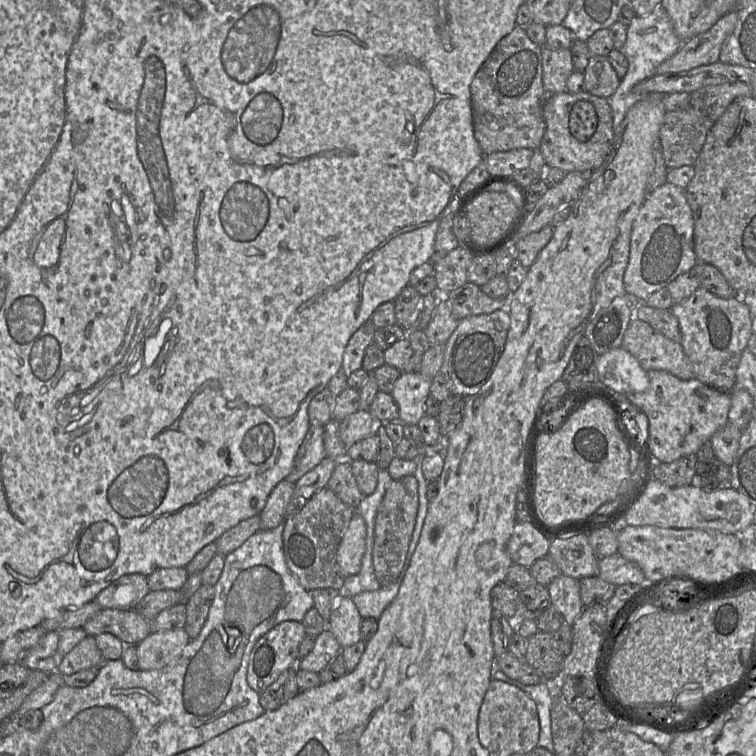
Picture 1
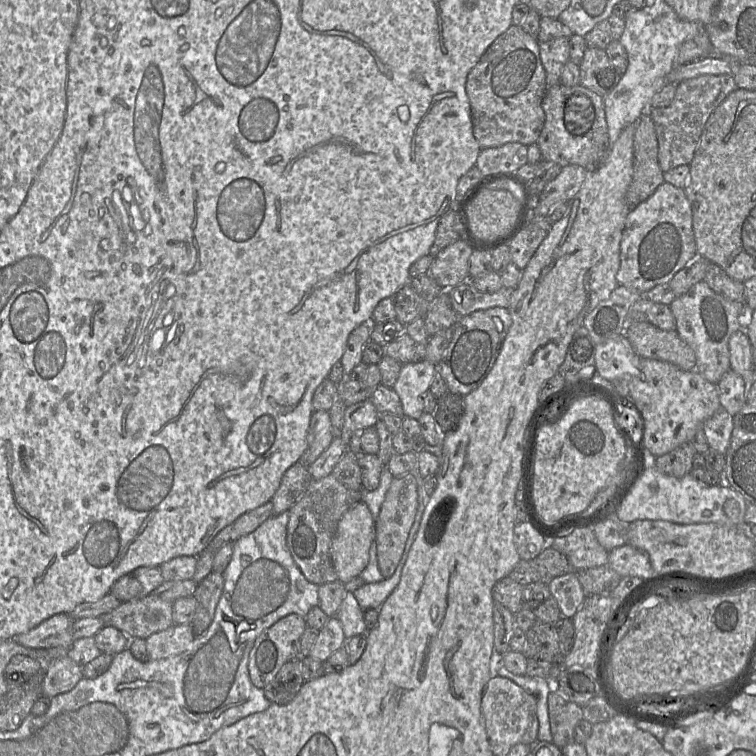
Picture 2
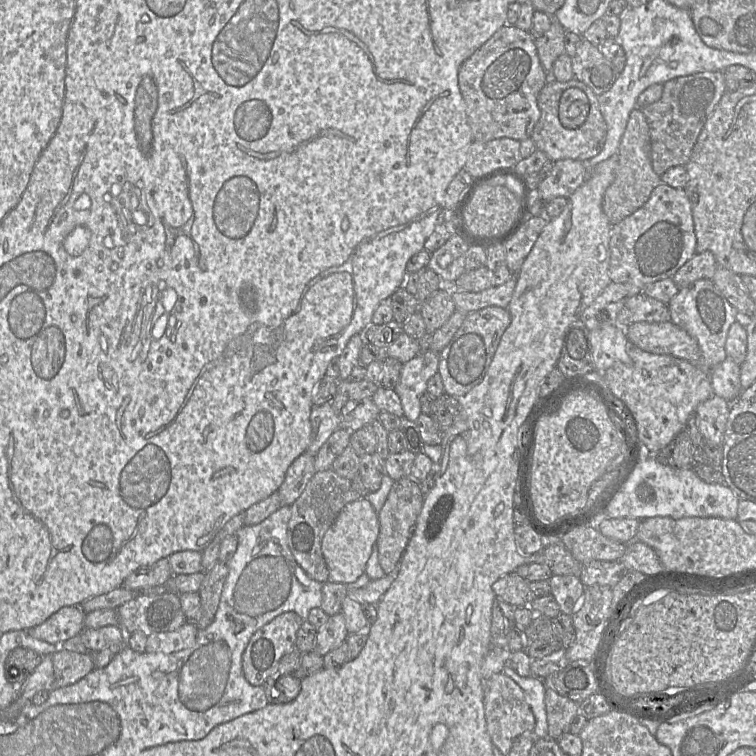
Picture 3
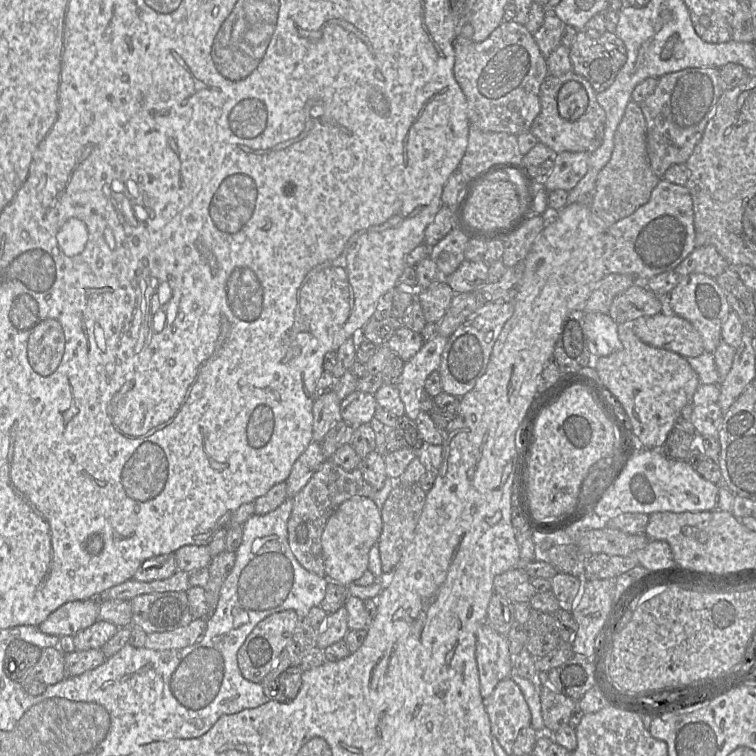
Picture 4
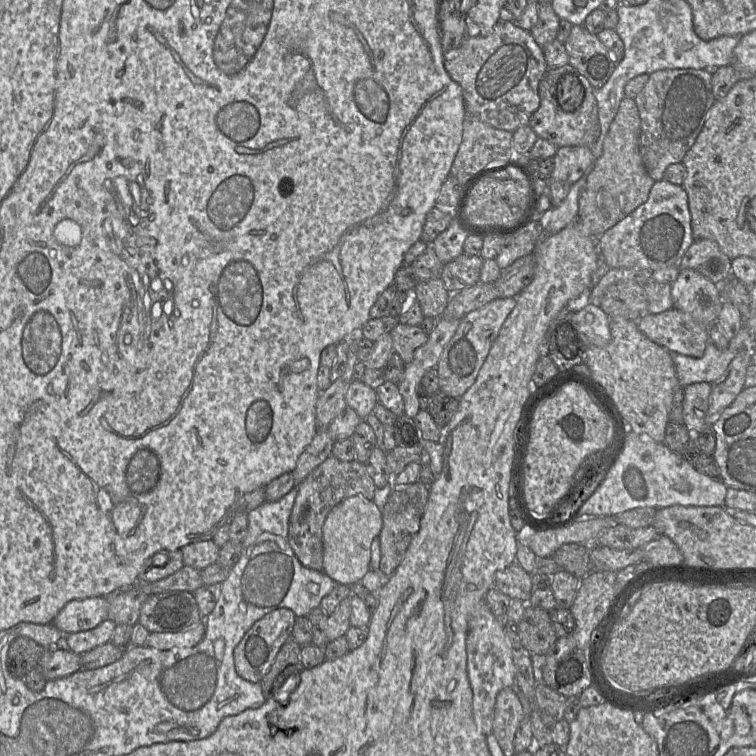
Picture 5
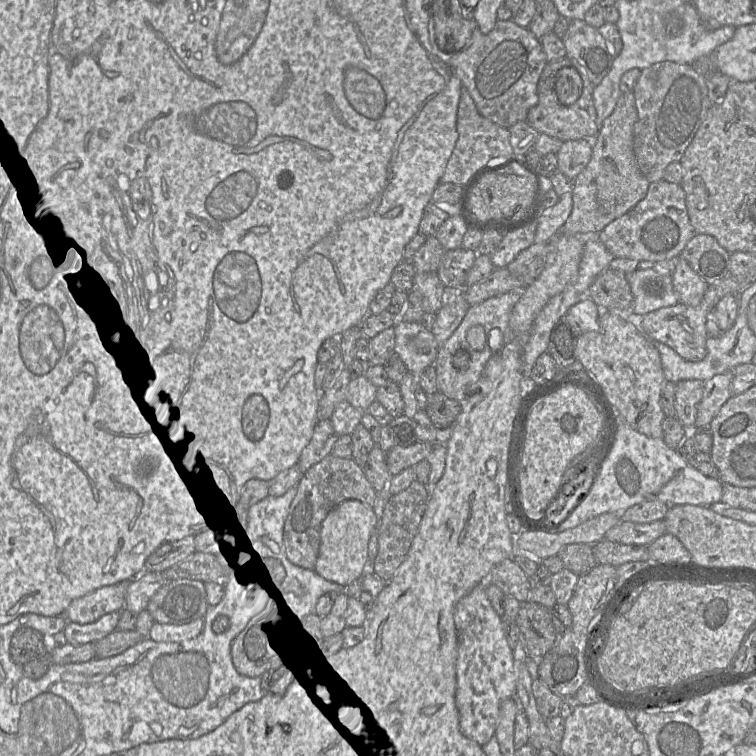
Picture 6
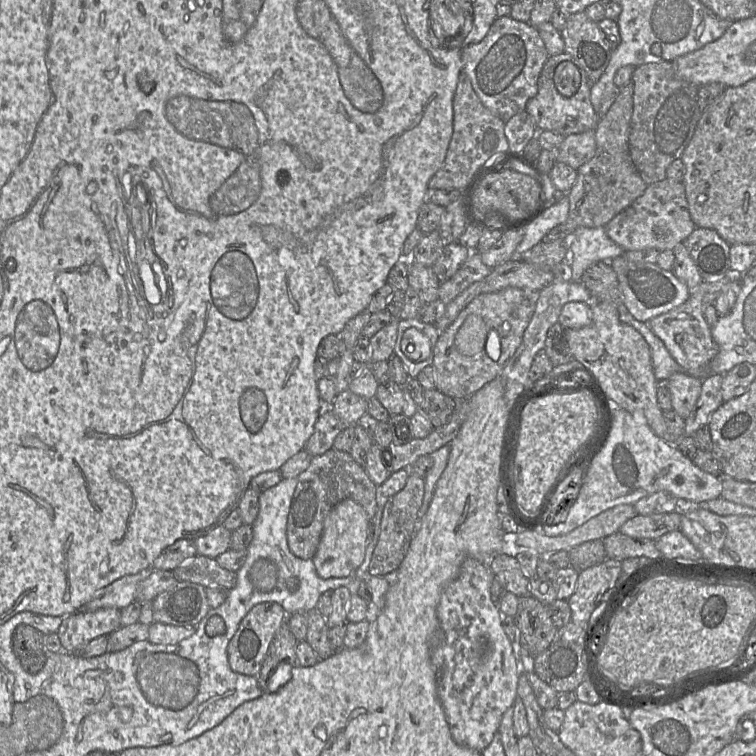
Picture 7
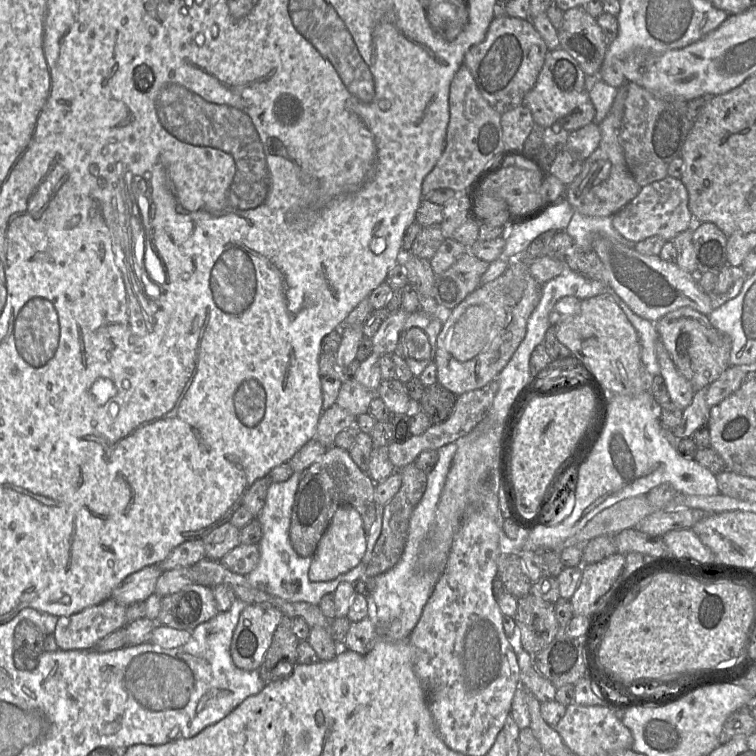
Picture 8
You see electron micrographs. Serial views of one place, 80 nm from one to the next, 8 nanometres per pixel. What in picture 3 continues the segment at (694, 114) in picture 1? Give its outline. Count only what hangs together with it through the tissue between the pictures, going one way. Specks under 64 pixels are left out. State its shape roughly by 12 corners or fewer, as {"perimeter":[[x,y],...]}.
{"perimeter":[[723,71],[667,81],[642,108],[661,177],[688,163]]}

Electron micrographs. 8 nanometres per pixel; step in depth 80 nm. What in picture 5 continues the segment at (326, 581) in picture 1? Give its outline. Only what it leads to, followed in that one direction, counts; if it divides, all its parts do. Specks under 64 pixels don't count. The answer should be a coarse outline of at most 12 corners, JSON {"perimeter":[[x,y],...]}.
{"perimeter":[[330,455],[297,485],[288,543],[323,570],[323,525],[346,498],[372,500],[365,465]]}

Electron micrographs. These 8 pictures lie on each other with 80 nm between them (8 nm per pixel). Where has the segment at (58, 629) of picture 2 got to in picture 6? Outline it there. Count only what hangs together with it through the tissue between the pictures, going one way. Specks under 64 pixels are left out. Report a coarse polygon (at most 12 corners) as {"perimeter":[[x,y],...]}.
{"perimeter":[[130,581],[73,600],[67,623],[88,624],[120,612]]}

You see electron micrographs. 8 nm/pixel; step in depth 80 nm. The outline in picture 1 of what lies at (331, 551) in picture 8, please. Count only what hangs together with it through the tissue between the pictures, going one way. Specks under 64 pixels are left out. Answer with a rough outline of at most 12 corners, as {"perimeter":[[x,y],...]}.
{"perimeter":[[355,513],[337,550],[344,577],[360,571],[366,524]]}

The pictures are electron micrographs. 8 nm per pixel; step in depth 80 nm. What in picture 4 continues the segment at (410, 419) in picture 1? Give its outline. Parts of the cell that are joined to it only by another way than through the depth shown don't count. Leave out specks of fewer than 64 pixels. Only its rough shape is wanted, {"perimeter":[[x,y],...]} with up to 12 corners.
{"perimeter":[[435,335],[404,363],[396,387],[405,415],[421,411],[425,381],[448,338]]}

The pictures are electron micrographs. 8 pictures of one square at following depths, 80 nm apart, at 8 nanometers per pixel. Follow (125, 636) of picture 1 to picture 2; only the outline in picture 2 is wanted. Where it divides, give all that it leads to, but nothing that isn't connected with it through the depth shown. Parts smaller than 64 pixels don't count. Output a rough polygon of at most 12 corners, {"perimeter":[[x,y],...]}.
{"perimeter":[[148,594],[103,618],[129,638],[174,625],[173,602]]}

